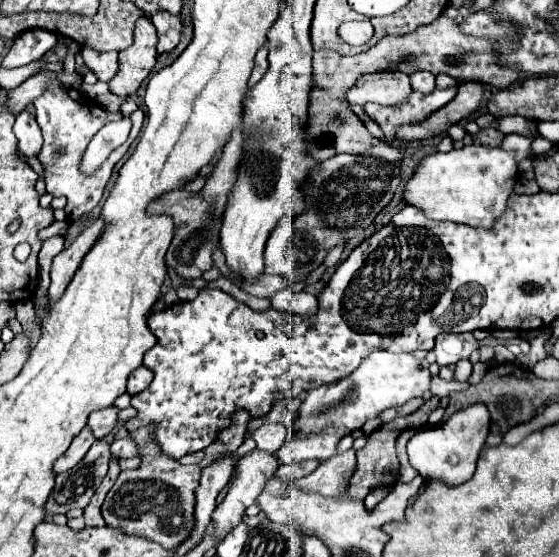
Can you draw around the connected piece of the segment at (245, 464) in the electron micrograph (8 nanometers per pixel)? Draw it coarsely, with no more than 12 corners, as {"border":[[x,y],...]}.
{"border":[[251,451],[241,459],[211,523],[223,541],[279,467],[277,457]]}

